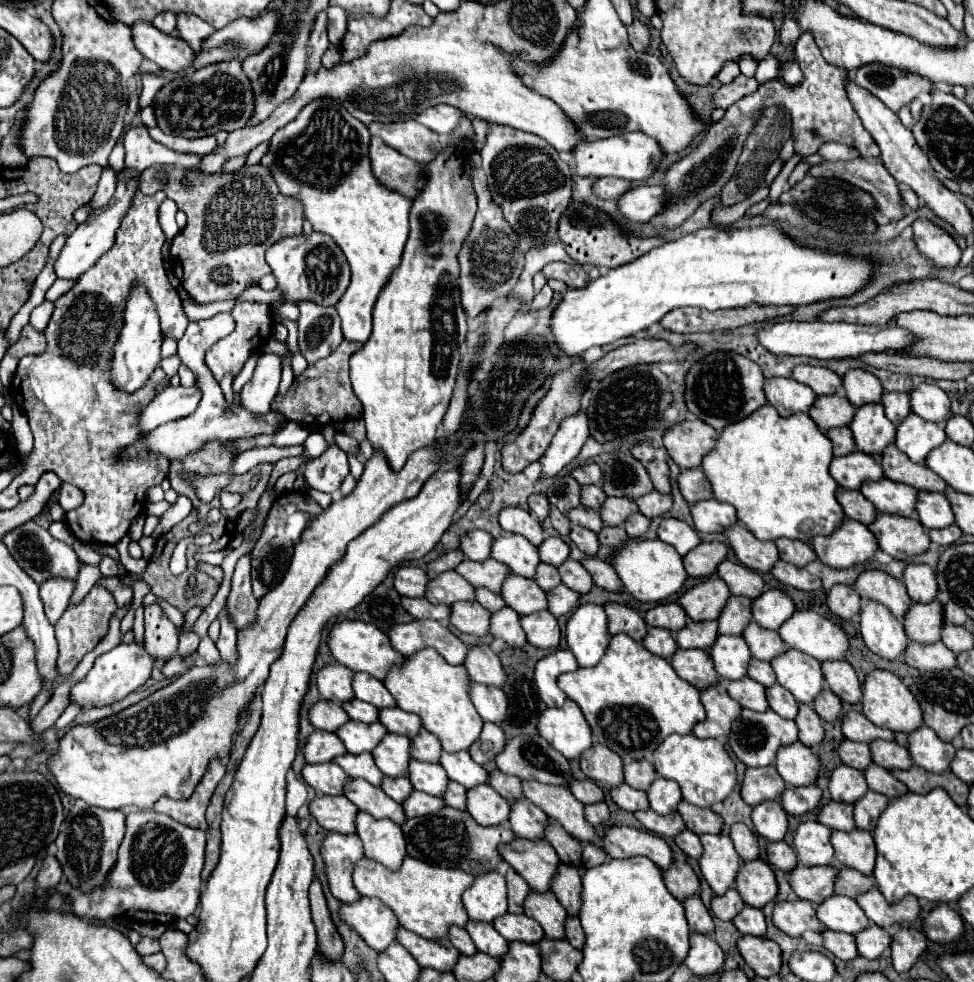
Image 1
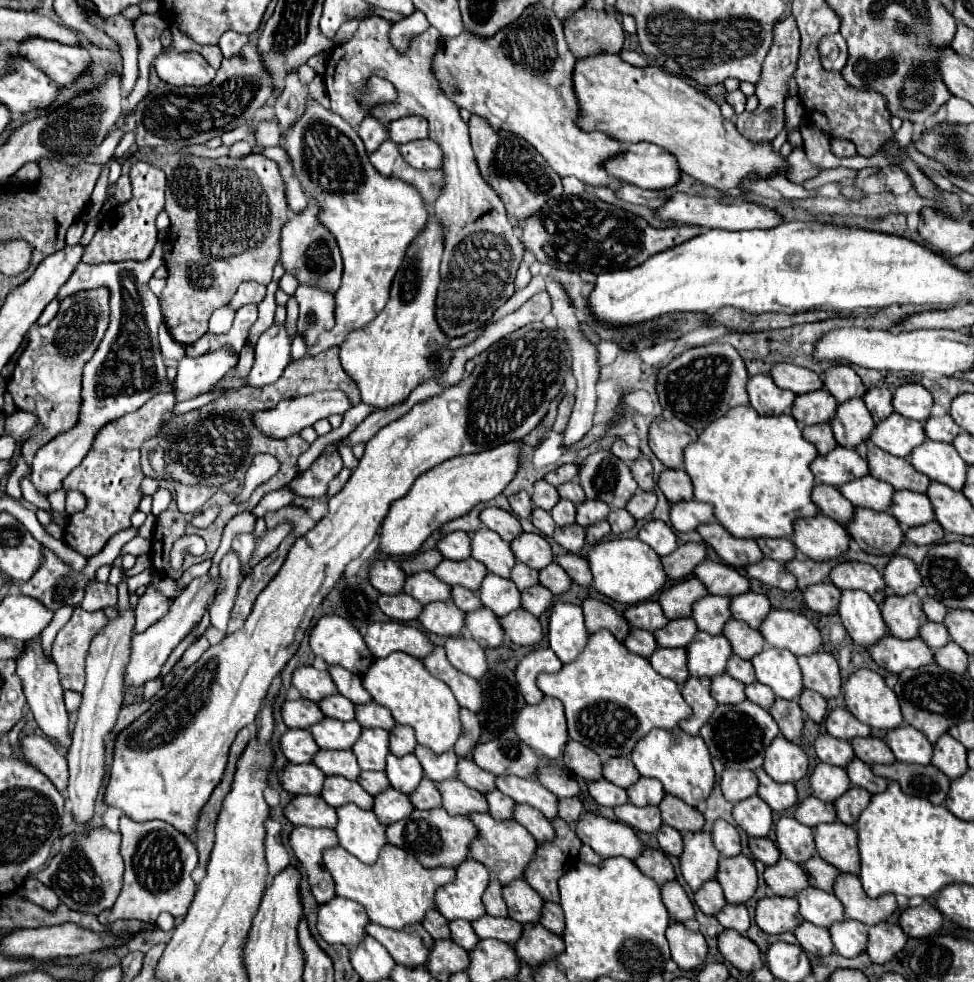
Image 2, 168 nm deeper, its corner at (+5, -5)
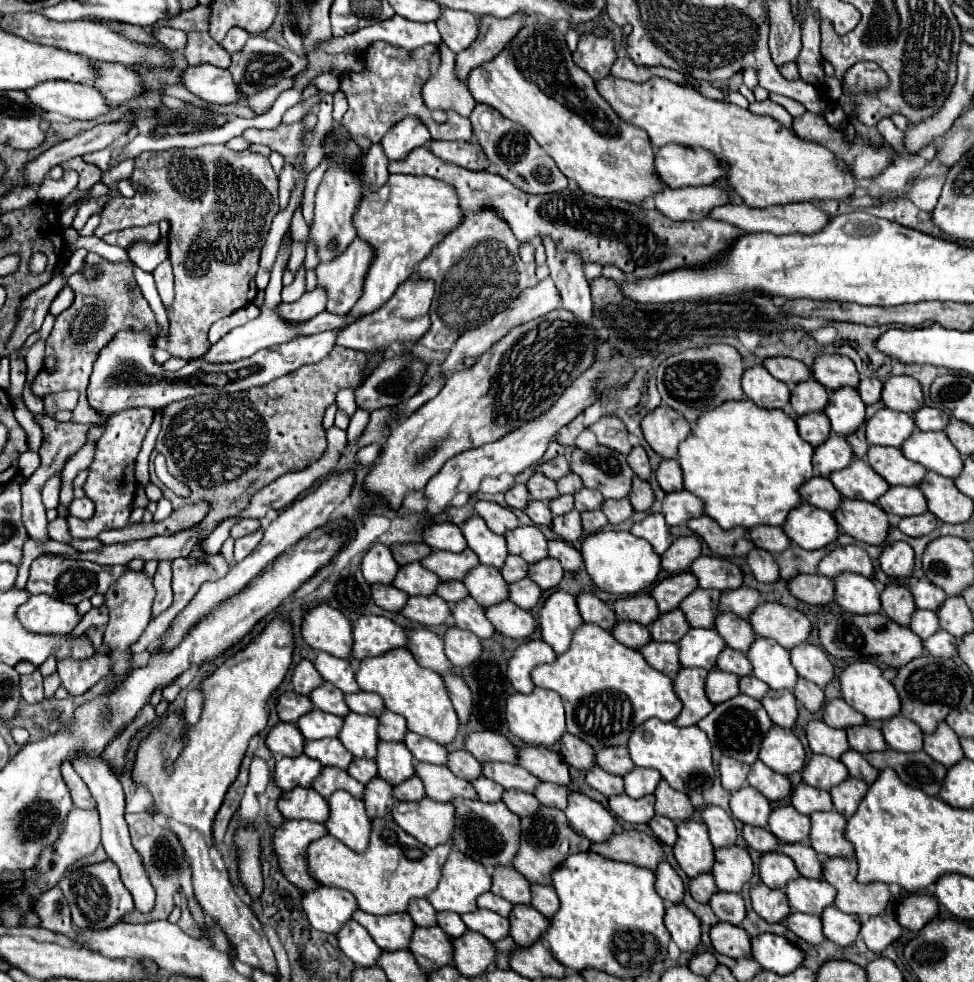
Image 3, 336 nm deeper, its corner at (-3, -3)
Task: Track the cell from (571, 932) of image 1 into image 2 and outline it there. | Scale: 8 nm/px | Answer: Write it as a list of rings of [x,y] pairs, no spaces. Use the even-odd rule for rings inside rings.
[[[544,903],[540,923],[548,931],[552,931],[552,933],[556,933],[556,935],[562,937],[564,935],[564,911],[560,909],[560,905],[558,903]]]

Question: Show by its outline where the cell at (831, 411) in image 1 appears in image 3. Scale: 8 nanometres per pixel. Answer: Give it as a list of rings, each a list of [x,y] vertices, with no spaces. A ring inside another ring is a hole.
[[[814,379],[794,385],[790,393],[790,405],[796,415],[804,415],[808,411],[822,411],[826,403],[828,403],[828,391]]]

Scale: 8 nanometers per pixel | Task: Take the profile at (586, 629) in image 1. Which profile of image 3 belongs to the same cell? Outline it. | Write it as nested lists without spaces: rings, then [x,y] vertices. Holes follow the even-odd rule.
[[[554,591],[544,601],[538,613],[538,623],[542,639],[560,655],[568,649],[572,633],[584,621],[580,619],[576,599],[566,591]]]

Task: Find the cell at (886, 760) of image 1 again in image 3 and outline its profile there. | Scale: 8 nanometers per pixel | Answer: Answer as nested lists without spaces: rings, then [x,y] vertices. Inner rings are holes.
[[[856,725],[856,727],[846,727],[846,735],[848,735],[848,743],[850,749],[860,751],[862,755],[870,753],[870,751],[884,751],[888,749],[880,729],[872,727],[872,725]]]

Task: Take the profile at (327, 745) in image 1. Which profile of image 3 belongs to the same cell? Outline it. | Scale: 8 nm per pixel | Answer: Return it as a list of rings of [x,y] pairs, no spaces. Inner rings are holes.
[[[276,723],[266,735],[266,747],[274,757],[298,757],[304,751],[304,737],[292,723]]]

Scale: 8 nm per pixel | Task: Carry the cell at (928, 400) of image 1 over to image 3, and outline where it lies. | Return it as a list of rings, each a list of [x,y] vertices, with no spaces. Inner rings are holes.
[[[892,375],[884,381],[884,391],[882,391],[882,403],[892,409],[892,411],[904,411],[904,413],[914,413],[918,407],[922,407],[922,389],[920,383],[914,377],[906,375]]]

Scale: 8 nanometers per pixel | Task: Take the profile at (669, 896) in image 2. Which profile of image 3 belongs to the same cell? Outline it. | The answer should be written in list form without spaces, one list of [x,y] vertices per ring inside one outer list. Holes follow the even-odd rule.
[[[660,861],[656,871],[656,893],[664,899],[664,903],[682,903],[684,897],[684,883],[678,873],[670,867],[668,861]]]

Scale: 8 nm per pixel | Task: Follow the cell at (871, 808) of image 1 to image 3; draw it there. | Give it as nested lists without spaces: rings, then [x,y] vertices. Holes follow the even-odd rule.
[[[854,777],[832,787],[830,795],[832,795],[834,809],[844,817],[850,817],[852,811],[856,811],[862,795],[866,795],[866,791],[868,791],[868,785],[862,779],[854,779]]]

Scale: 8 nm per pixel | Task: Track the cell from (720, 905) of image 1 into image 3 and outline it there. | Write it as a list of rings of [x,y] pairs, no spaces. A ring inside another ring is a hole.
[[[704,873],[704,875],[696,875],[690,879],[688,883],[688,889],[690,889],[690,895],[700,901],[700,903],[708,903],[712,891],[716,893],[716,885],[714,885],[714,877],[710,873]]]

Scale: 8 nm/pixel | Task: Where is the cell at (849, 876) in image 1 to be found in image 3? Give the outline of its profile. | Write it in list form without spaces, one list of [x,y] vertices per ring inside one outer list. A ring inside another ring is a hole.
[[[782,843],[780,853],[788,855],[796,863],[796,869],[800,871],[802,877],[822,879],[822,861],[810,845],[806,845],[806,843]]]

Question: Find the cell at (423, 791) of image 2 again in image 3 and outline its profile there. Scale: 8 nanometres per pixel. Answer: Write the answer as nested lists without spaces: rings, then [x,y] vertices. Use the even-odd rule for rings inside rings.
[[[418,777],[406,779],[404,783],[394,787],[394,801],[420,801],[424,799],[424,787]]]

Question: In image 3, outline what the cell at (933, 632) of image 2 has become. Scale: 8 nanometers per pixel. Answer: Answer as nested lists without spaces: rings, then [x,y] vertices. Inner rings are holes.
[[[916,609],[912,613],[912,623],[910,629],[920,637],[920,639],[928,639],[930,635],[934,635],[940,625],[938,625],[938,615],[934,611],[928,609]]]

